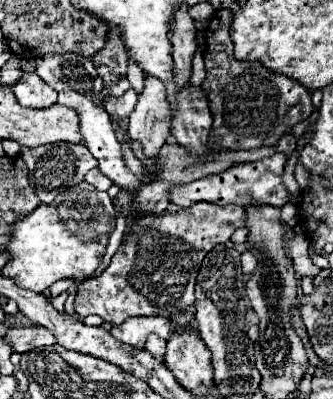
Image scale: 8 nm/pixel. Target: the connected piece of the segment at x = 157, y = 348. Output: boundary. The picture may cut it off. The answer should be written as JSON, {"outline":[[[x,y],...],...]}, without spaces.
{"outline":[[[151,334],[151,336],[147,338],[147,342],[145,342],[145,348],[147,348],[151,354],[163,358],[163,354],[165,354],[165,344],[167,344],[165,338],[159,338],[157,334]]]}

